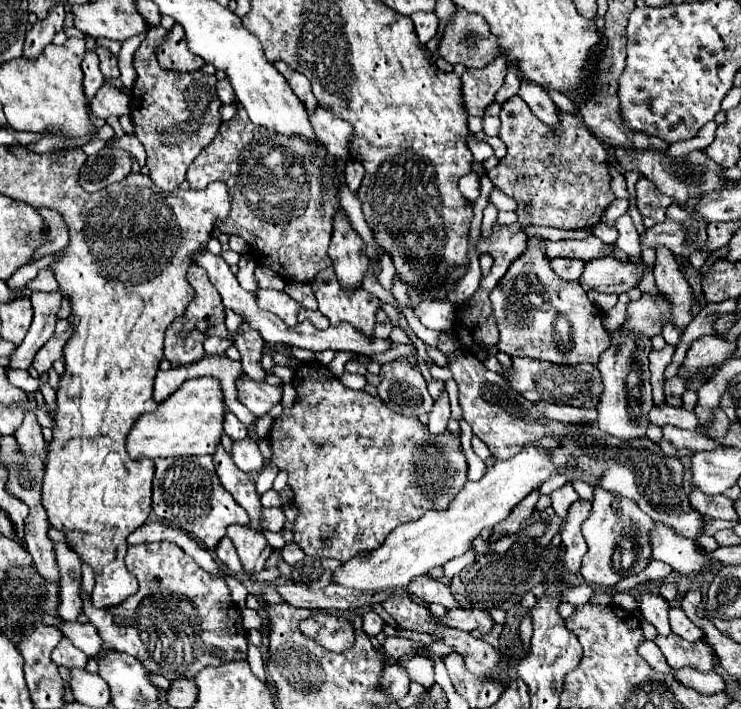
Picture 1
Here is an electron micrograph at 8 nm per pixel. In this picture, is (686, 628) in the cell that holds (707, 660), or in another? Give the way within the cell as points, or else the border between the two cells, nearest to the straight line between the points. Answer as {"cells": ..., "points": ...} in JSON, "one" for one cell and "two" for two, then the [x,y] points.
{"cells":"two","points":[[672,632],[676,633],[677,635],[680,635],[681,637],[683,637],[683,639],[692,642],[701,640],[703,638]]}

